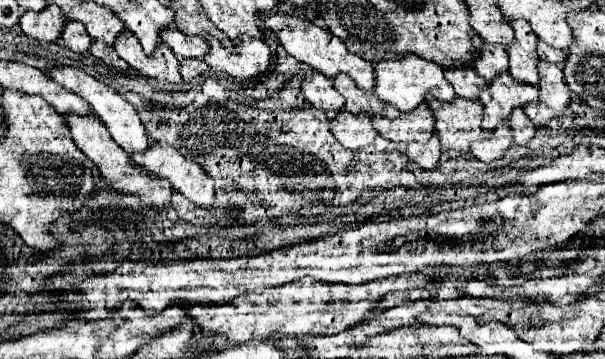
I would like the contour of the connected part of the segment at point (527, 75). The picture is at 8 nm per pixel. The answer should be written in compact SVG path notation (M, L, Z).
M505 18L505 22L511 24L513 32L515 32L515 42L511 46L507 46L509 74L519 82L537 86L539 84L539 74L537 74L539 56L535 52L535 46L537 46L539 38L535 36L531 26L523 18L519 18L519 20Z

